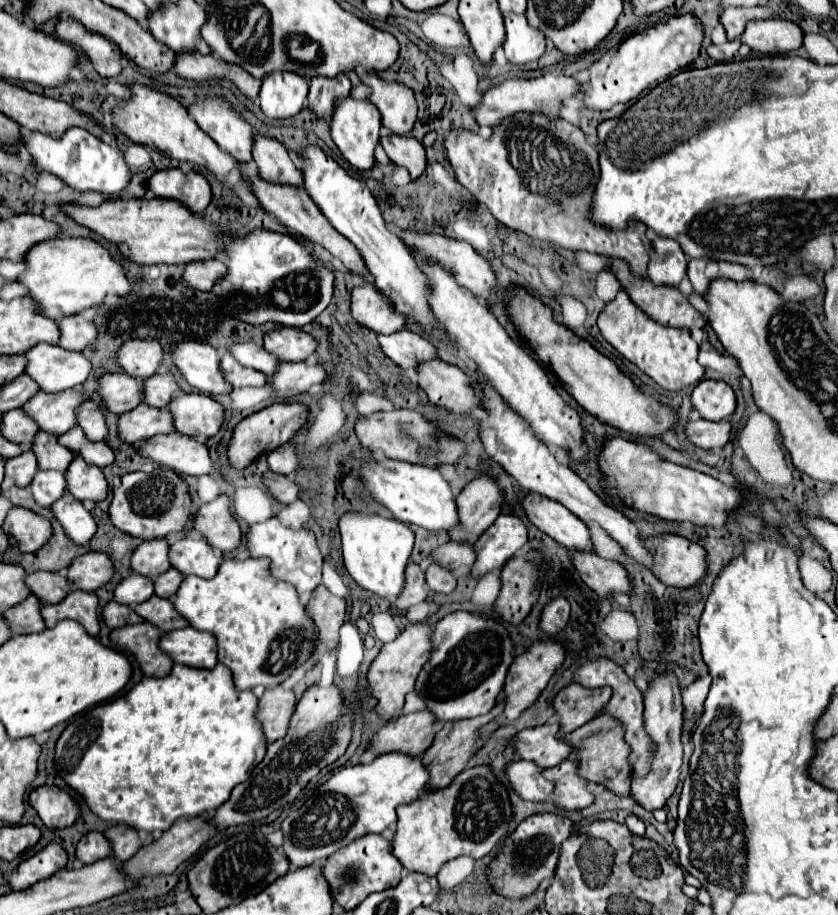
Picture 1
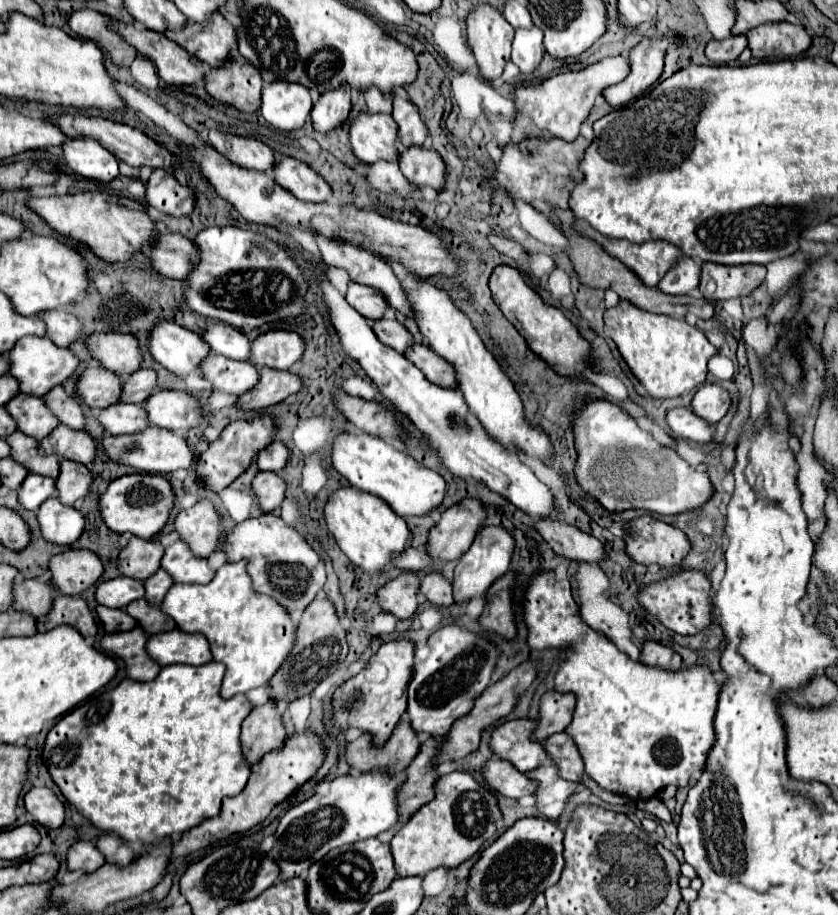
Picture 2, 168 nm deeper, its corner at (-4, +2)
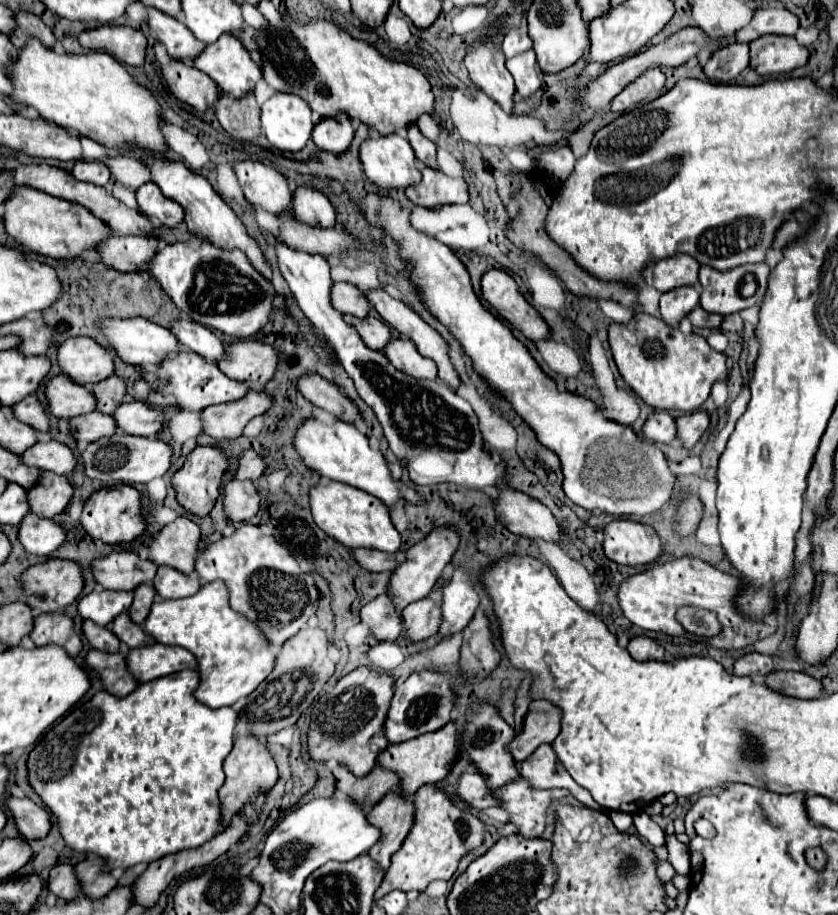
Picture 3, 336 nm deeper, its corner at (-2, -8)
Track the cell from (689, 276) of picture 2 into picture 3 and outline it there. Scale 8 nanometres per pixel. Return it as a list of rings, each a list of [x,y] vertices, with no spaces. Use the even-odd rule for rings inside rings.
[[[694,285],[676,287],[668,293],[662,293],[662,297],[660,297],[662,319],[668,325],[680,321],[698,305],[698,297],[700,297],[700,293],[698,293],[698,287],[694,287]]]

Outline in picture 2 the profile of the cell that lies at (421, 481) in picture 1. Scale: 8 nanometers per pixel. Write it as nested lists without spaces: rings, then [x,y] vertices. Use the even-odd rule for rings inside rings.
[[[342,431],[336,435],[332,443],[332,465],[352,487],[382,497],[400,517],[428,515],[444,499],[446,483],[436,471],[416,463],[410,455],[394,449],[376,435],[354,431]]]

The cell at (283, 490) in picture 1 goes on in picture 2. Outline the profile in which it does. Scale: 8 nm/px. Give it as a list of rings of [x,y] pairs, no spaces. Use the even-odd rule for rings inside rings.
[[[260,471],[252,481],[252,491],[258,499],[258,507],[264,513],[270,513],[282,505],[286,483],[276,473],[262,473]]]

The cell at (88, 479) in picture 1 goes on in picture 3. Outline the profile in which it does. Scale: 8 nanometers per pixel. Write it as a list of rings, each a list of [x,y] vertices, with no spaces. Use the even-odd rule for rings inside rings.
[[[42,473],[42,481],[28,491],[30,511],[38,517],[54,517],[62,513],[74,495],[74,487],[68,477],[56,473]]]

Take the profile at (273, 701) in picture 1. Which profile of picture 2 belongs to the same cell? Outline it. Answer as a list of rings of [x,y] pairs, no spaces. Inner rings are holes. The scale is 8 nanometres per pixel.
[[[268,701],[262,707],[256,707],[242,723],[242,755],[250,765],[260,761],[266,753],[280,749],[284,745],[286,733],[282,717],[276,711],[276,703]]]

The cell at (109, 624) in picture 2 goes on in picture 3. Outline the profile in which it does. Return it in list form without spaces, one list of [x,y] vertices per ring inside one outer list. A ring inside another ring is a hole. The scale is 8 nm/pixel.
[[[84,621],[82,629],[84,629],[84,635],[94,649],[102,649],[102,651],[110,651],[110,653],[118,651],[120,639],[108,627],[96,625],[94,621]]]

